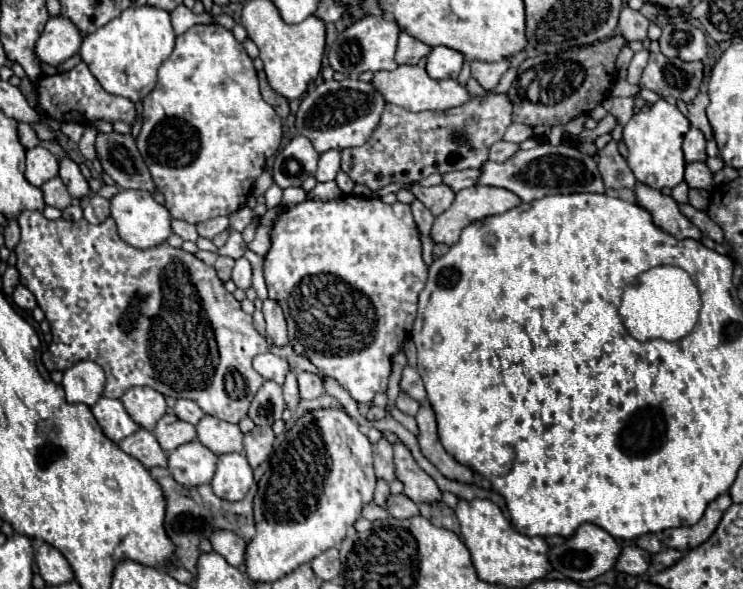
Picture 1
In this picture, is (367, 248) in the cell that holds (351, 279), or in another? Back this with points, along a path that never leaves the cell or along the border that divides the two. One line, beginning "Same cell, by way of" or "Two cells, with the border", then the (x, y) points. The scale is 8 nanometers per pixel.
Same cell, by way of (345, 263)

